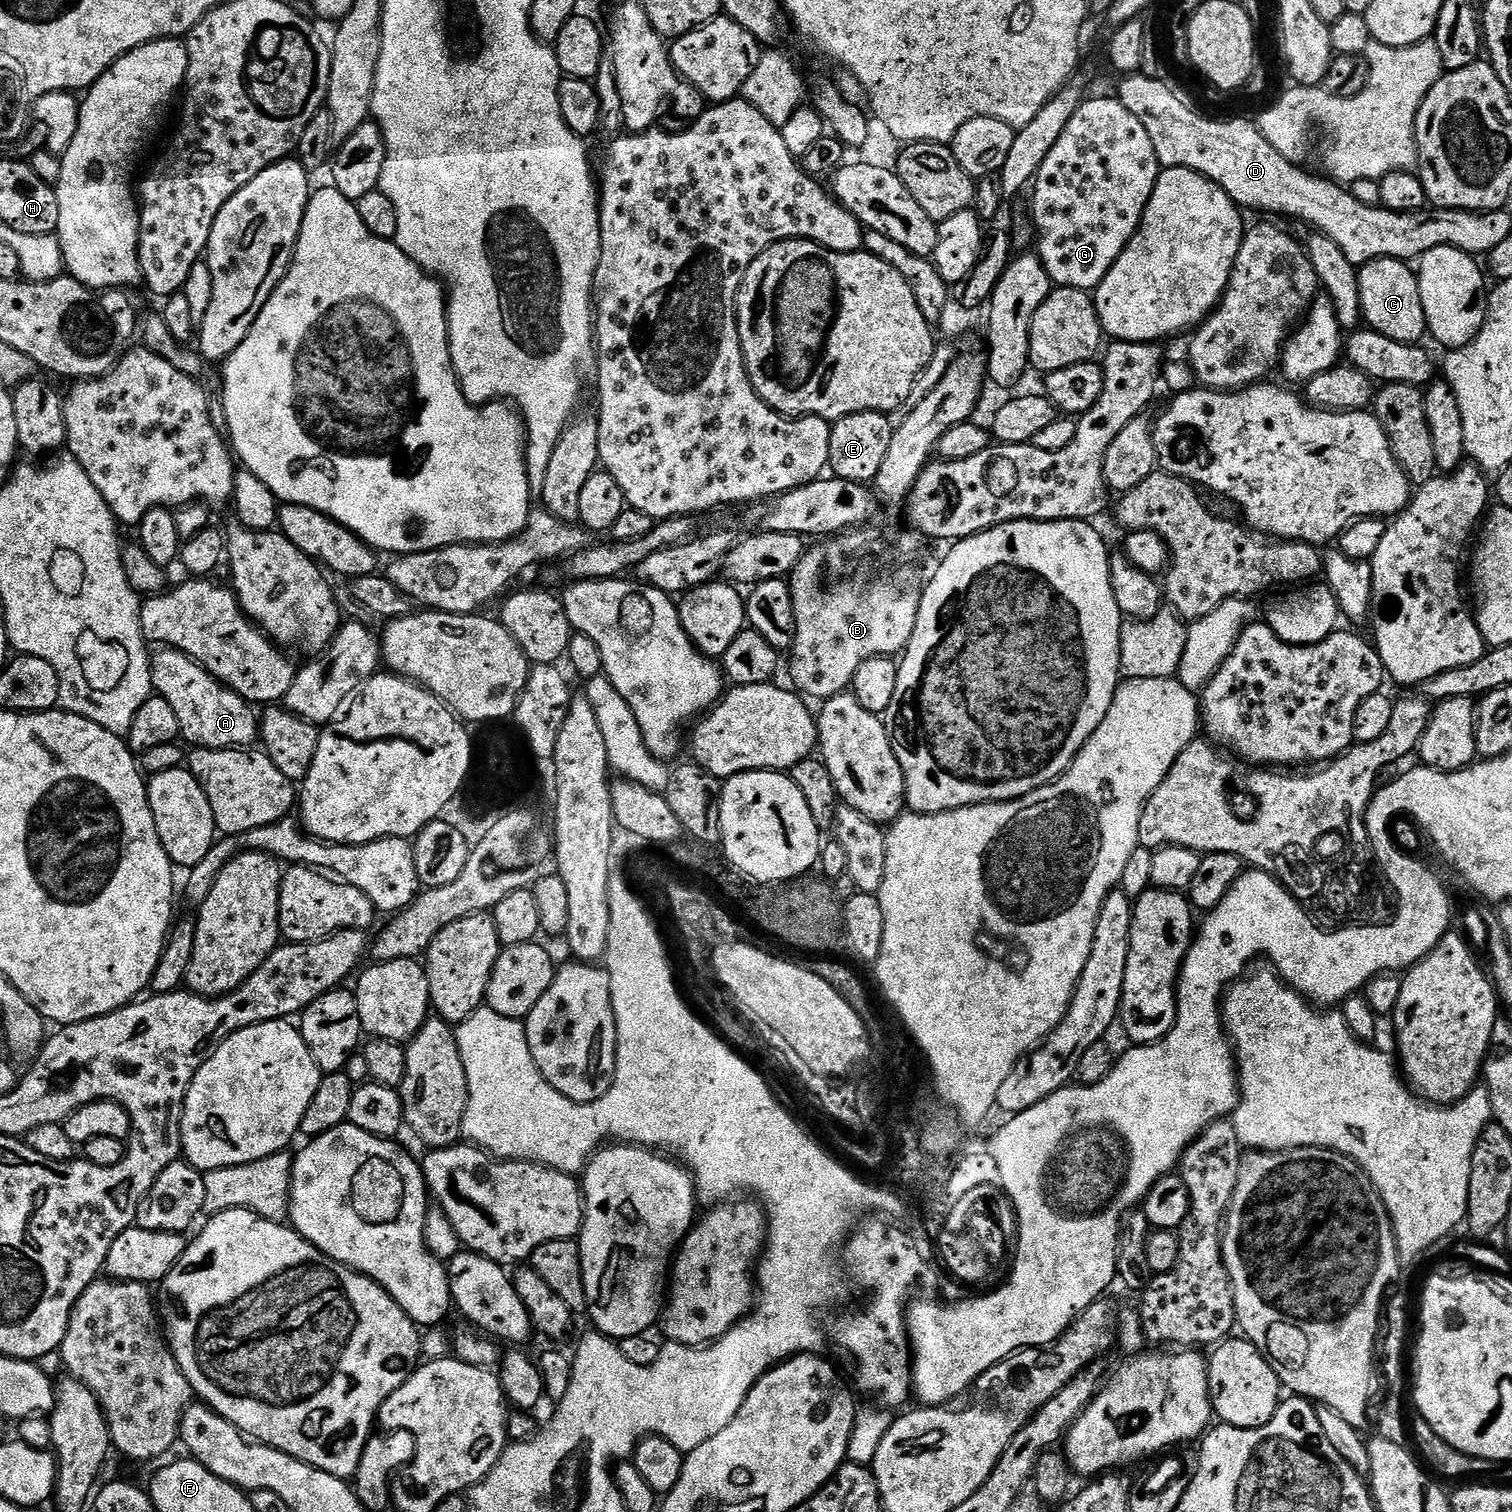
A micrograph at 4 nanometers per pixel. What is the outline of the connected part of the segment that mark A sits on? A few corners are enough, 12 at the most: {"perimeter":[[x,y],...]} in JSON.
{"perimeter":[[185,652],[151,657],[152,687],[197,748],[251,749],[258,712]]}

